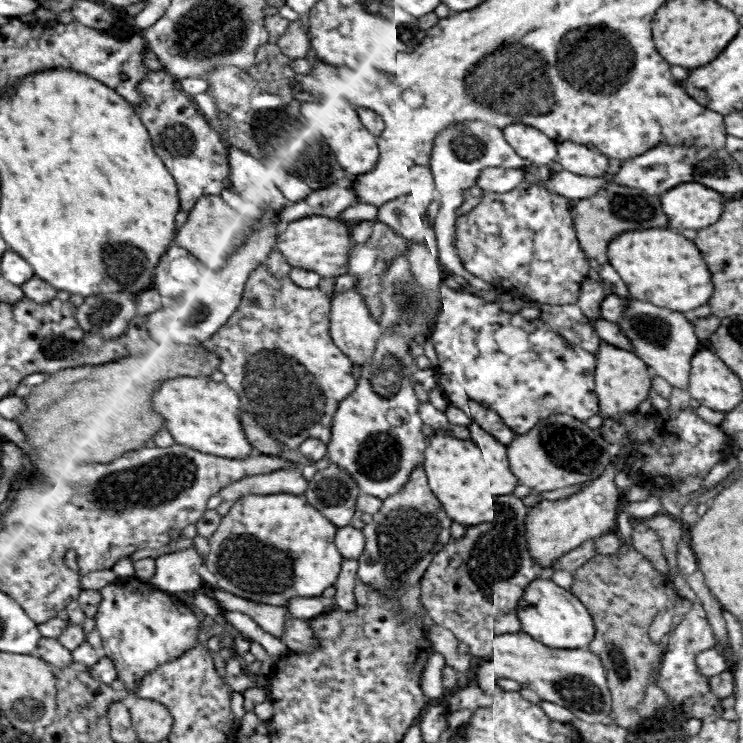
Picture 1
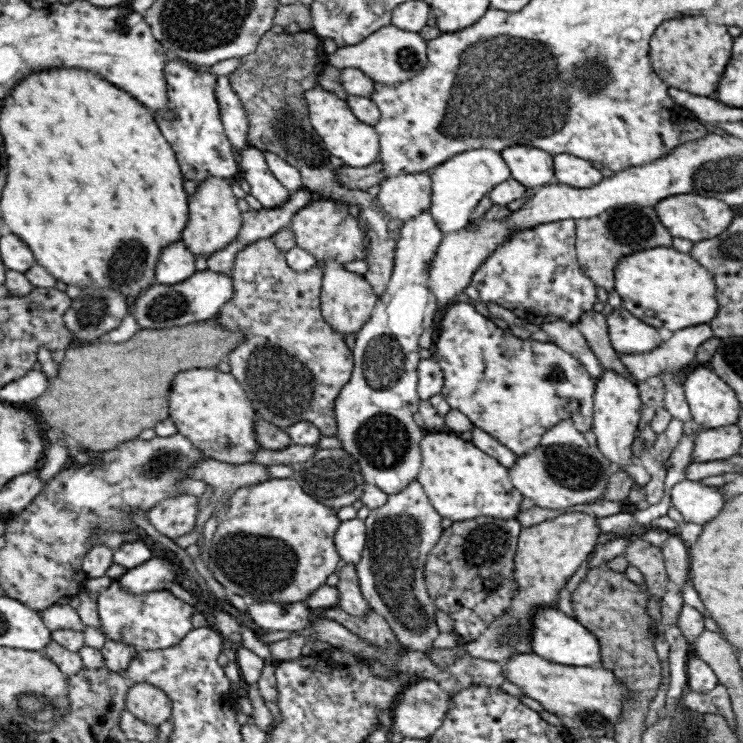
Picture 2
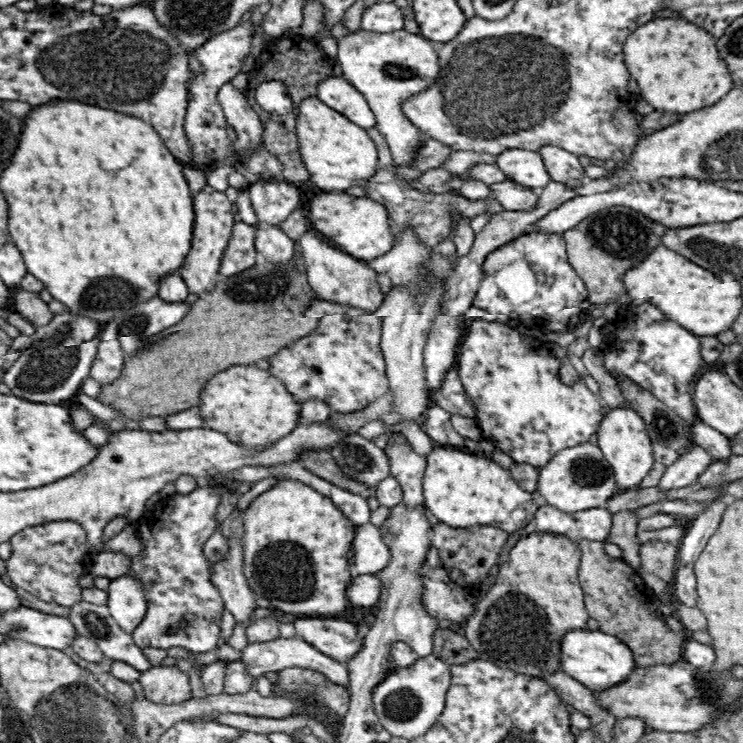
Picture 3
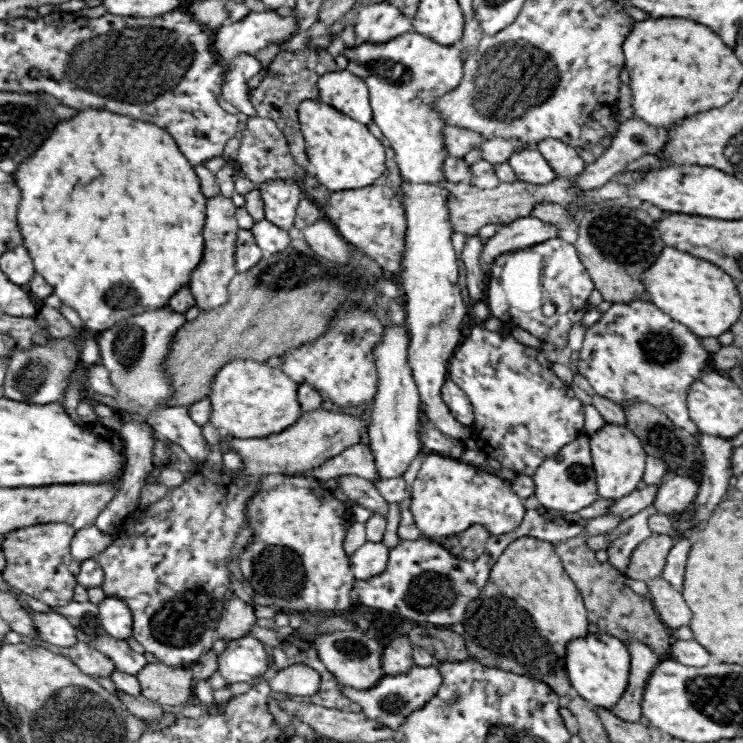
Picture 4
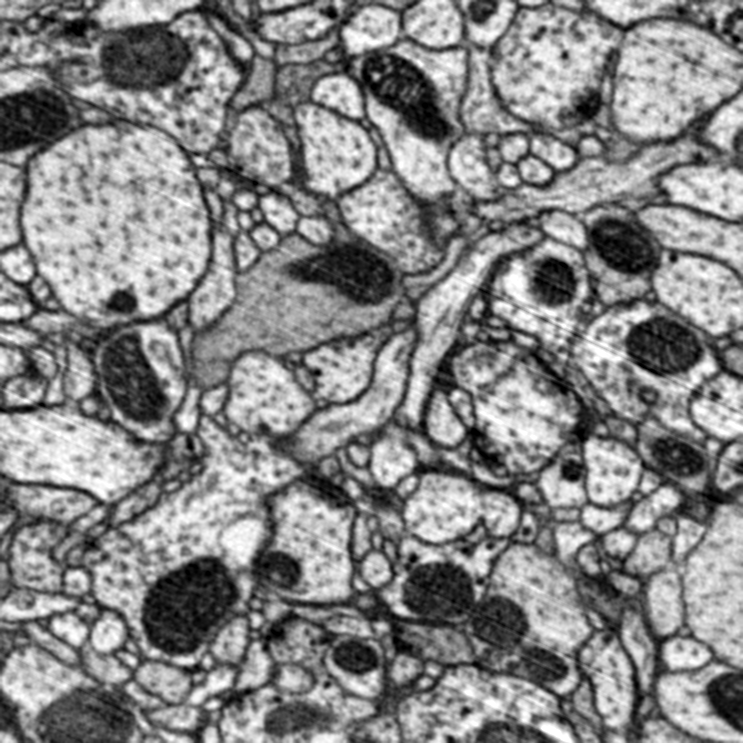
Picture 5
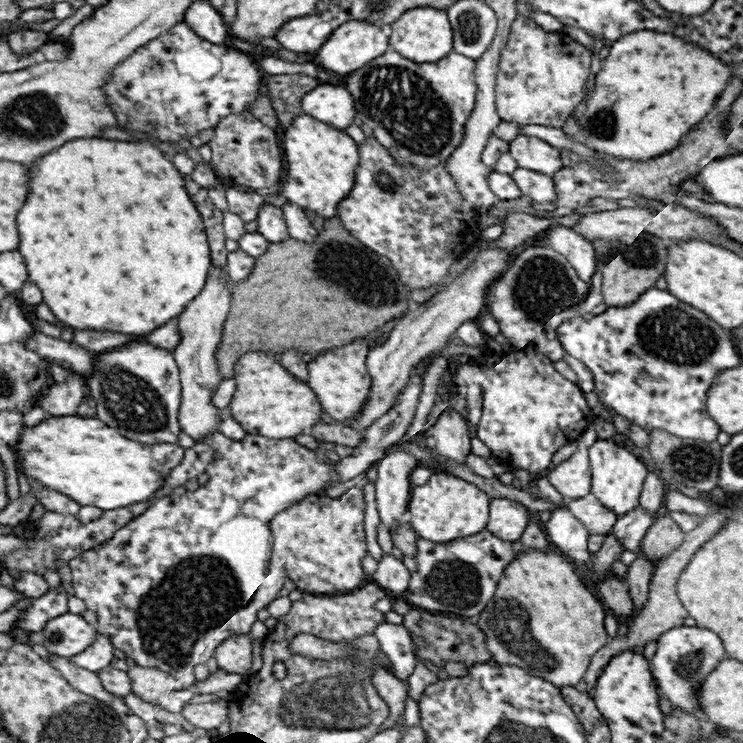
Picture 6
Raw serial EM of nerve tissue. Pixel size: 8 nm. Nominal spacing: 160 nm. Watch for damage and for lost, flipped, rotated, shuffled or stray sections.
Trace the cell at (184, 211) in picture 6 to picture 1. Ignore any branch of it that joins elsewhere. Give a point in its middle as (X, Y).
(83, 199)

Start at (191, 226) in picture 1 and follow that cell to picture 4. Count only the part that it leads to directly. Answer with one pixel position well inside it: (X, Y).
(208, 282)

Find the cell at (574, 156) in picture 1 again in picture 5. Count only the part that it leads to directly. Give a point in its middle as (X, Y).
(559, 156)

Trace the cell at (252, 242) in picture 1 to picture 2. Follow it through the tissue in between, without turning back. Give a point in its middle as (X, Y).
(161, 306)

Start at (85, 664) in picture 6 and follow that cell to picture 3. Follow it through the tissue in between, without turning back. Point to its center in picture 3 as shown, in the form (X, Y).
(125, 602)

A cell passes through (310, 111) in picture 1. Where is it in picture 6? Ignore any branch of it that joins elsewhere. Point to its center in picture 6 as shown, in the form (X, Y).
(321, 163)

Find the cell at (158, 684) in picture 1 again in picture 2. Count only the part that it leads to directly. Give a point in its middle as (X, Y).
(205, 733)

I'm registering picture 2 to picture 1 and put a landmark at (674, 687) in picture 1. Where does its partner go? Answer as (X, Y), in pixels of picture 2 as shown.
(672, 703)

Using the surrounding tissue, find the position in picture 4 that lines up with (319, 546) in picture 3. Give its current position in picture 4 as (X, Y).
(311, 547)

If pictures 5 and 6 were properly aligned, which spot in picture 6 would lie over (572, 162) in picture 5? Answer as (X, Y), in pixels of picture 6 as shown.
(565, 170)

